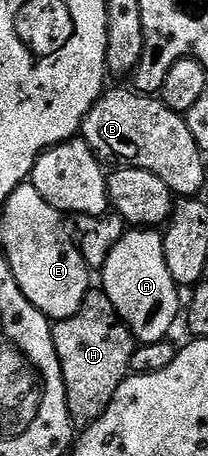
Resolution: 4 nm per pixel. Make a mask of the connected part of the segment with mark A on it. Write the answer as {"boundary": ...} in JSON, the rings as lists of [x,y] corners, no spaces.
{"boundary":[[[130,229],[120,237],[116,249],[108,253],[108,261],[100,268],[102,275],[101,286],[106,292],[108,301],[116,309],[118,316],[125,321],[128,329],[134,334],[139,344],[161,343],[167,338],[166,335],[174,327],[174,322],[179,322],[180,307],[178,311],[178,294],[180,288],[174,282],[172,273],[168,273],[168,261],[164,261],[164,245],[162,235],[154,229]]]}

